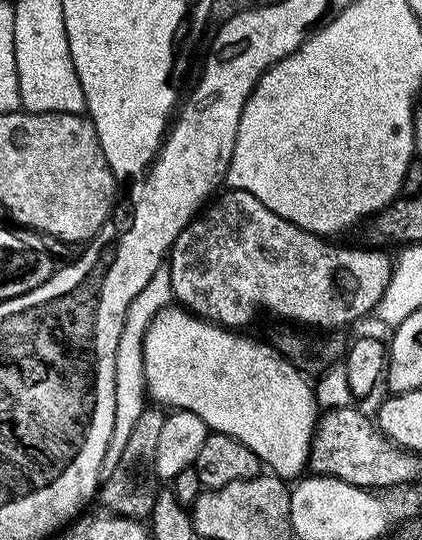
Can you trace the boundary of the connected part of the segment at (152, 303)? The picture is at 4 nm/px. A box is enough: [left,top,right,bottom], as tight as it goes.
[109,266,172,453]

